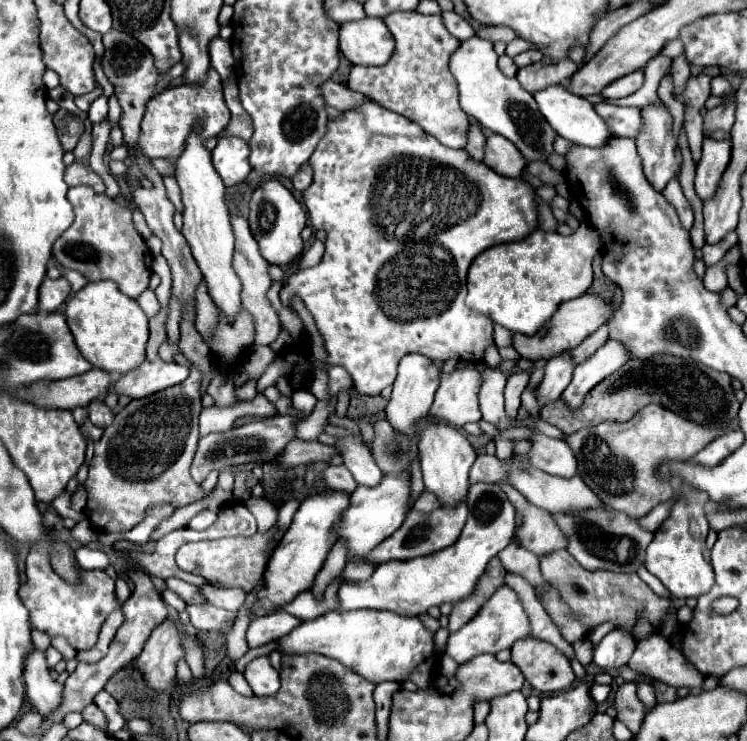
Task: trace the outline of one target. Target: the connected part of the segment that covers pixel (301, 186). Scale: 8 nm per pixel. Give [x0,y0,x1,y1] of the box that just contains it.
[293,162,313,192]

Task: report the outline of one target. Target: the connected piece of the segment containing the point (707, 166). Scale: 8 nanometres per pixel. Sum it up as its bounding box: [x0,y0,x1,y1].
[695,140,731,200]

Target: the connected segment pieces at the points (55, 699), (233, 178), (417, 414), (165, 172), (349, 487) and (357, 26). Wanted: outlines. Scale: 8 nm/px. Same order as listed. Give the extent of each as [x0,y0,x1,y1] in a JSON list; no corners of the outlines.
[[23,650,63,718],[211,138,251,186],[385,354,439,438],[151,158,175,178],[323,466,357,492],[339,18,395,66]]

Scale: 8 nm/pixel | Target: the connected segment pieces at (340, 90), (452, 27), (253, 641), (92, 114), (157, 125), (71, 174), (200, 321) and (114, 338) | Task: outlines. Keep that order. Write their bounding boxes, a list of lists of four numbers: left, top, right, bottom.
[[321,82,369,112],[443,12,475,40],[246,610,303,648],[89,102,107,122],[137,68,231,160],[65,162,103,192],[195,280,217,336],[65,280,149,376]]

